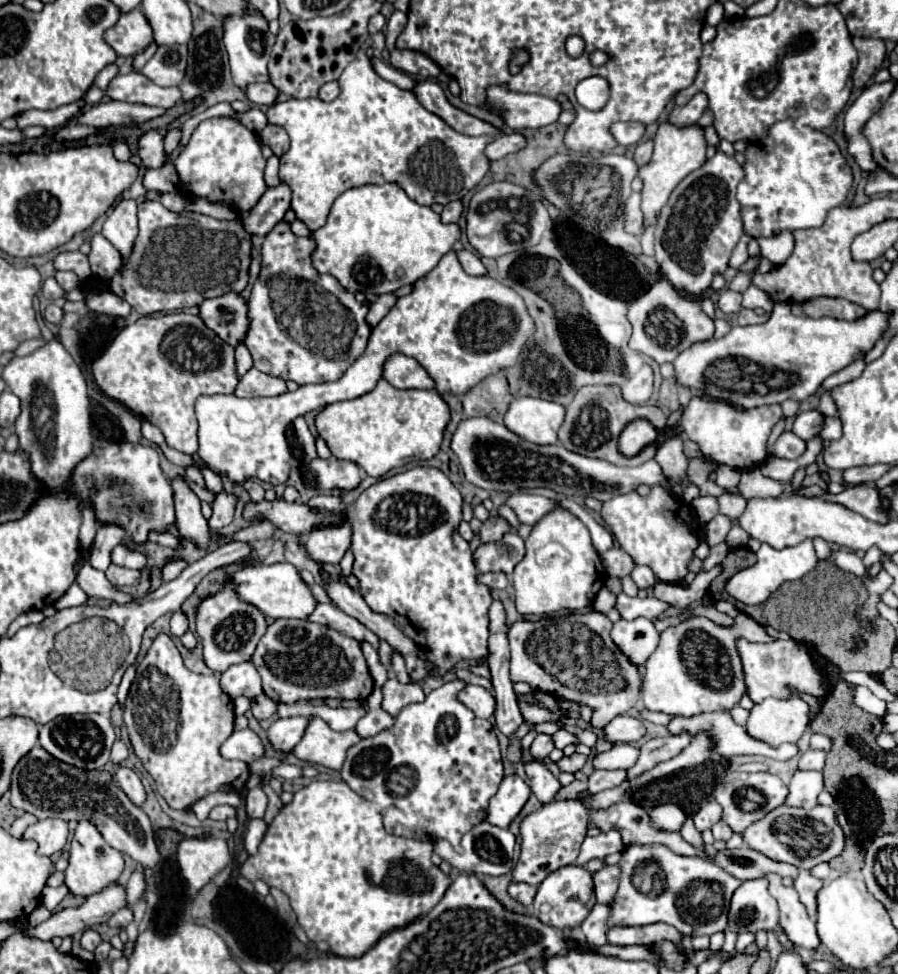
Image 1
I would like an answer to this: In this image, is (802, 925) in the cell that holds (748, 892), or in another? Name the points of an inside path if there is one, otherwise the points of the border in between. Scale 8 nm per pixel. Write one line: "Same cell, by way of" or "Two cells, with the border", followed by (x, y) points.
Two cells, with the border (764, 878), (768, 881), (769, 893), (777, 900), (779, 908), (779, 921), (781, 929), (783, 931)

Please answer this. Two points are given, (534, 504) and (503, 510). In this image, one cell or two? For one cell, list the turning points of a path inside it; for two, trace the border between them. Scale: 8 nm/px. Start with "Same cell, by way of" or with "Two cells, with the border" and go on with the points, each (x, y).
Two cells, with the border (504, 501), (515, 512), (522, 525)

